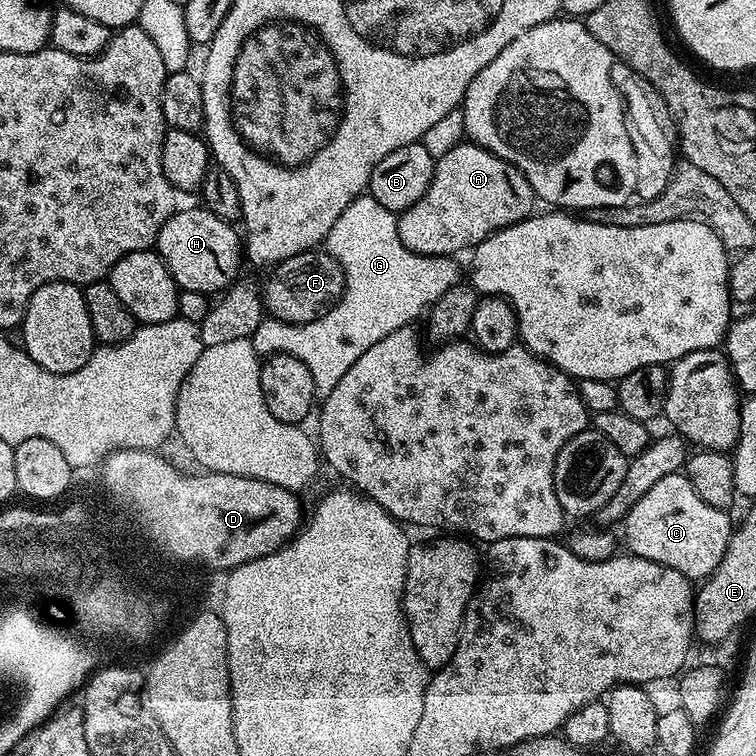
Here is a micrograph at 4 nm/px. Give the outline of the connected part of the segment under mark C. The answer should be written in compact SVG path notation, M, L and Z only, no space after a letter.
M675 472L666 478L662 478L662 482L657 482L648 493L642 498L638 498L638 502L634 502L634 506L628 511L628 515L622 521L622 529L624 528L624 536L622 532L622 540L628 543L627 551L633 556L641 556L650 562L658 562L662 566L670 566L670 570L678 570L678 574L682 574L687 580L693 582L703 582L708 579L708 576L718 566L718 562L722 562L722 558L726 554L726 546L730 542L734 531L734 520L728 517L729 513L723 508L715 508L710 506L710 502L702 502L702 498L698 498L698 494L694 494L694 486L690 486L688 477Z

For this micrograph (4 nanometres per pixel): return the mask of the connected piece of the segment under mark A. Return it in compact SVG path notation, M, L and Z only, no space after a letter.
M462 142L450 150L450 154L436 160L436 169L432 175L430 186L414 206L399 213L396 225L402 242L412 252L419 256L452 256L460 254L465 249L471 250L480 244L490 234L502 230L506 226L516 224L520 220L527 220L533 215L534 206L538 201L530 182L510 162L490 154L482 146L471 142Z

